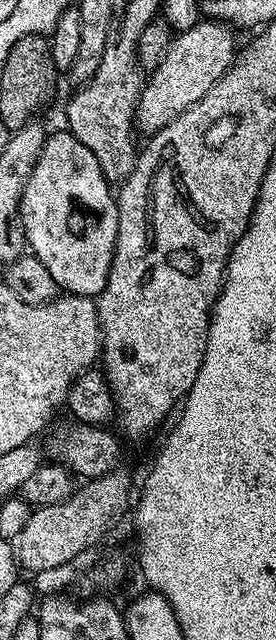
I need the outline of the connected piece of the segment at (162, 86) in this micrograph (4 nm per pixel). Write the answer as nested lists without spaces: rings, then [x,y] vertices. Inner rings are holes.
[[[199,21],[192,25],[192,29],[179,31],[171,38],[170,47],[164,53],[160,65],[149,72],[142,85],[134,121],[137,130],[141,134],[143,131],[143,136],[155,135],[160,129],[164,129],[164,125],[176,121],[180,113],[196,105],[196,101],[200,101],[200,97],[204,97],[204,93],[208,93],[208,89],[212,89],[212,85],[220,81],[220,77],[224,77],[236,58],[233,33],[235,34],[221,21]]]

